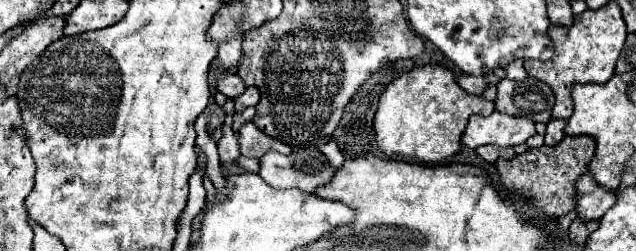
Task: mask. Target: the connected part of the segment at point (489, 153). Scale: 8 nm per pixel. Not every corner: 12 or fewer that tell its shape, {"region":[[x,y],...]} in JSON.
{"region":[[480,146],[476,154],[494,164],[498,158],[514,158],[514,148]]}

